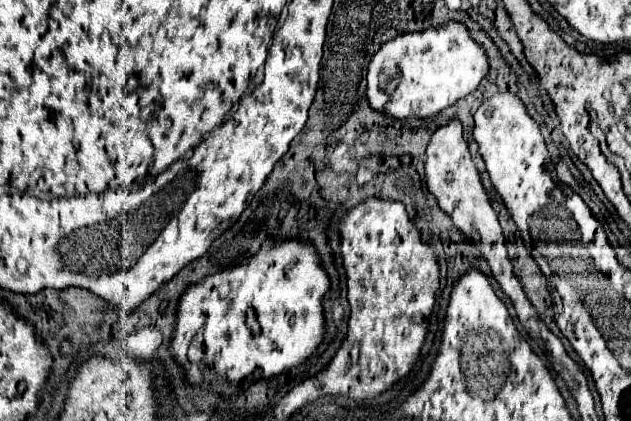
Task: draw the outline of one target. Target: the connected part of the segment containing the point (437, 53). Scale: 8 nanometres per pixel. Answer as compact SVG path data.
M449 22L441 28L427 28L421 32L407 32L399 34L397 38L391 38L381 44L381 48L373 54L369 68L367 68L367 100L373 110L389 114L397 120L415 116L415 118L427 118L437 114L439 110L455 104L459 98L473 92L481 80L489 72L489 62L485 56L485 50L469 36L467 28L459 22Z

